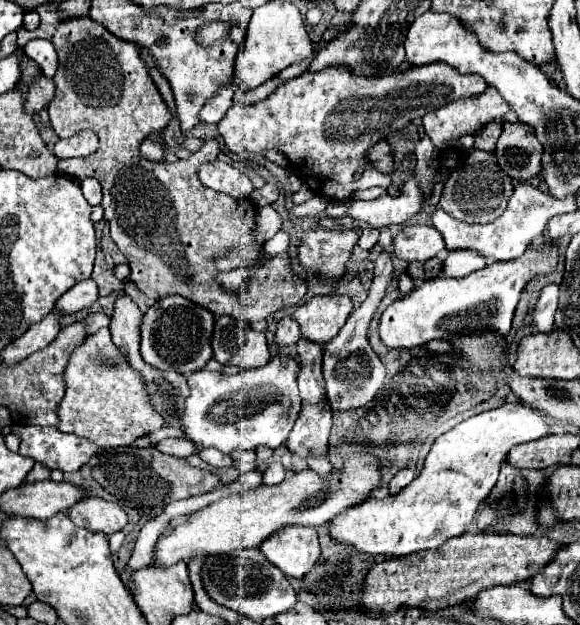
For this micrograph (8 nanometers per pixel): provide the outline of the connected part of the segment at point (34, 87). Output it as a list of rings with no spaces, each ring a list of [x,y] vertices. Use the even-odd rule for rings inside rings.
[[[36,75],[36,79],[30,83],[30,93],[26,95],[24,111],[28,115],[38,115],[42,109],[46,109],[50,105],[54,95],[56,95],[54,81],[46,79],[44,75]]]

